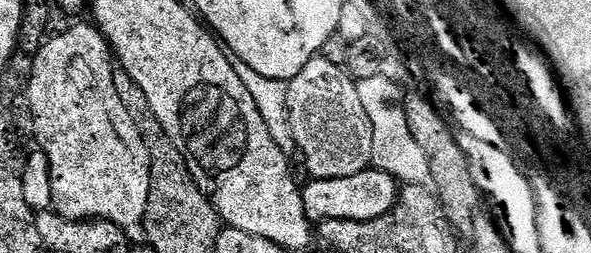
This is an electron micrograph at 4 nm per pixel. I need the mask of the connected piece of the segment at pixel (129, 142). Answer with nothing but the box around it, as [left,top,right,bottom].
[26,22,150,229]

